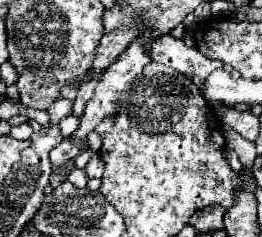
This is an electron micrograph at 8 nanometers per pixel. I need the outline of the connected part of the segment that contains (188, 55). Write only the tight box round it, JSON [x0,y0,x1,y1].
[148,35,222,83]

